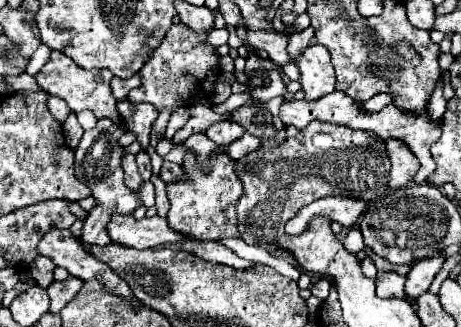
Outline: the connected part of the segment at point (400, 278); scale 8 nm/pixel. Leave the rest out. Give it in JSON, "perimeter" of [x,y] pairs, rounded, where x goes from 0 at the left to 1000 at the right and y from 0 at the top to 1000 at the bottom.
{"perimeter":[[[822,826],[818,844],[813,844],[818,905],[883,917],[896,936],[896,948],[905,948],[905,917],[892,917],[887,905],[879,905],[879,862],[883,862],[879,838],[866,838],[866,832],[852,832],[852,826],[839,826],[839,832]]]}

